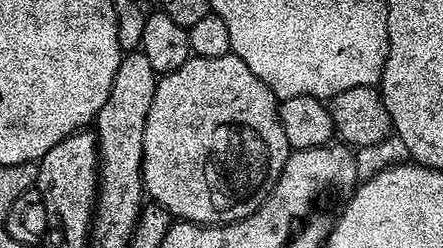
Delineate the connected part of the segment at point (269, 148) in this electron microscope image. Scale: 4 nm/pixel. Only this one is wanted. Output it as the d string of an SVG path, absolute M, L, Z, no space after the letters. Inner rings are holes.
M232 53L224 57L191 57L180 69L161 76L144 125L142 186L145 194L171 216L188 223L235 223L256 213L278 184L292 150L278 120L279 102L272 89Z

